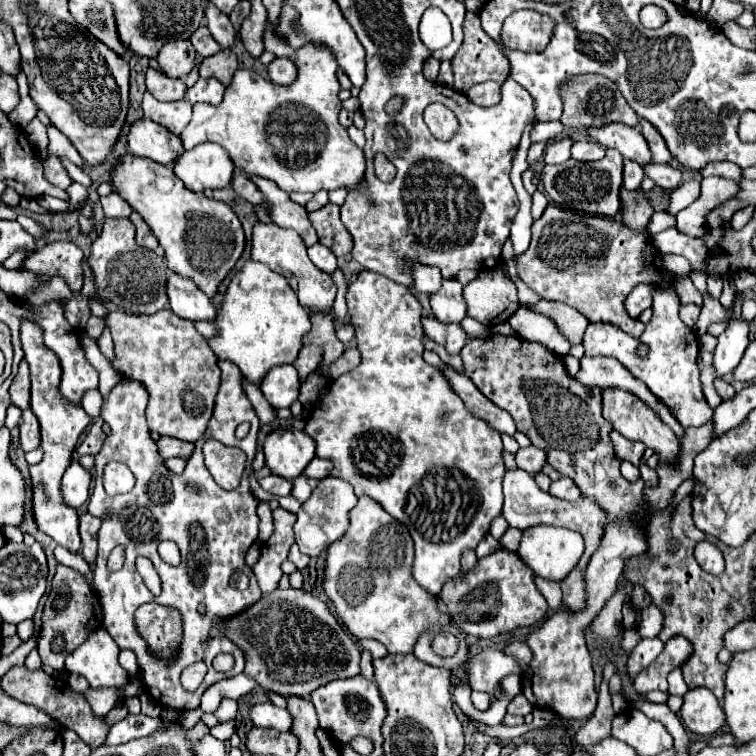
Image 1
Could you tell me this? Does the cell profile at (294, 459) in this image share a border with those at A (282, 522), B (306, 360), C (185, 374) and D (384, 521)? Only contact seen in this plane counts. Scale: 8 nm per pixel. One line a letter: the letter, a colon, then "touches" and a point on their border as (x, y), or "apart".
A: apart
B: apart
C: apart
D: apart

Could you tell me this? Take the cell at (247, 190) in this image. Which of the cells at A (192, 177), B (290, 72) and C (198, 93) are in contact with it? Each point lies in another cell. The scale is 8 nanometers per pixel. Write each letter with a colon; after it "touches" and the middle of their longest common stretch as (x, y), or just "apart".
A: touches (232, 176)
B: apart
C: apart

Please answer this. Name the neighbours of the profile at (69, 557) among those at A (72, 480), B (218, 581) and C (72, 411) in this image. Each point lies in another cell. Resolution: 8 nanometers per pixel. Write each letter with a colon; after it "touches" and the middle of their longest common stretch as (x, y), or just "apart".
A: apart
B: touches (92, 576)
C: touches (68, 548)

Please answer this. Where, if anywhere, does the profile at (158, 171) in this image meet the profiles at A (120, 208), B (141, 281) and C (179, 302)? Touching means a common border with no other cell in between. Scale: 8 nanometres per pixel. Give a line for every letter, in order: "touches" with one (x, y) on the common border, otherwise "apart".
A: touches (124, 198)
B: touches (165, 261)
C: touches (191, 280)

